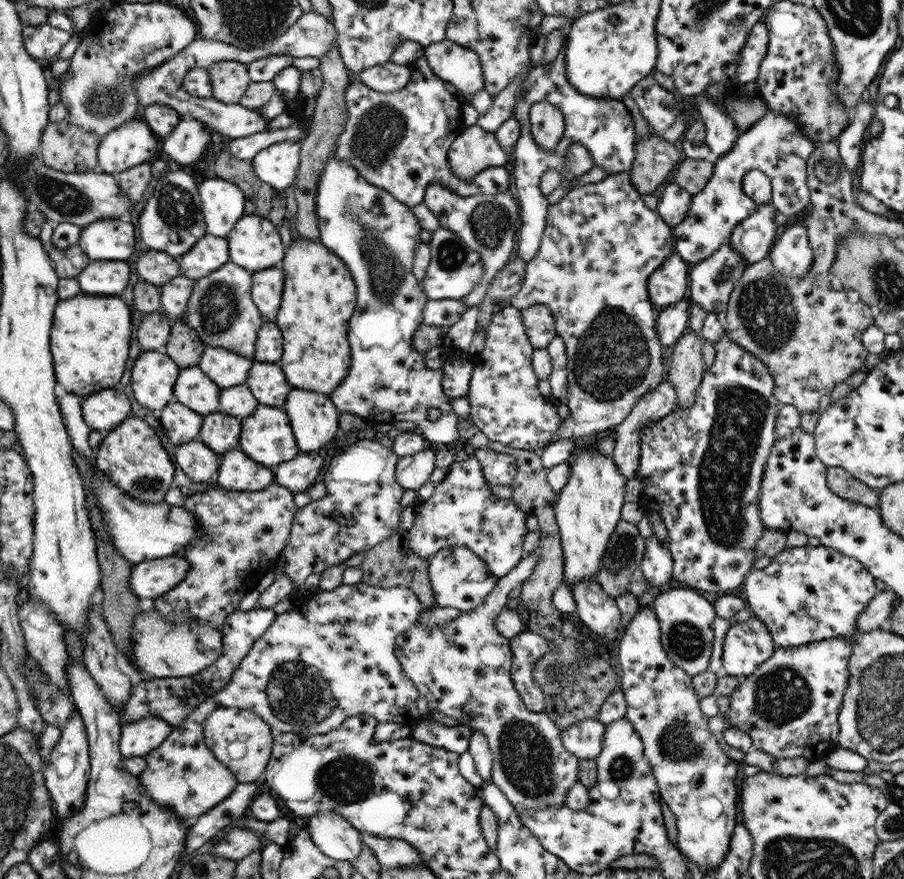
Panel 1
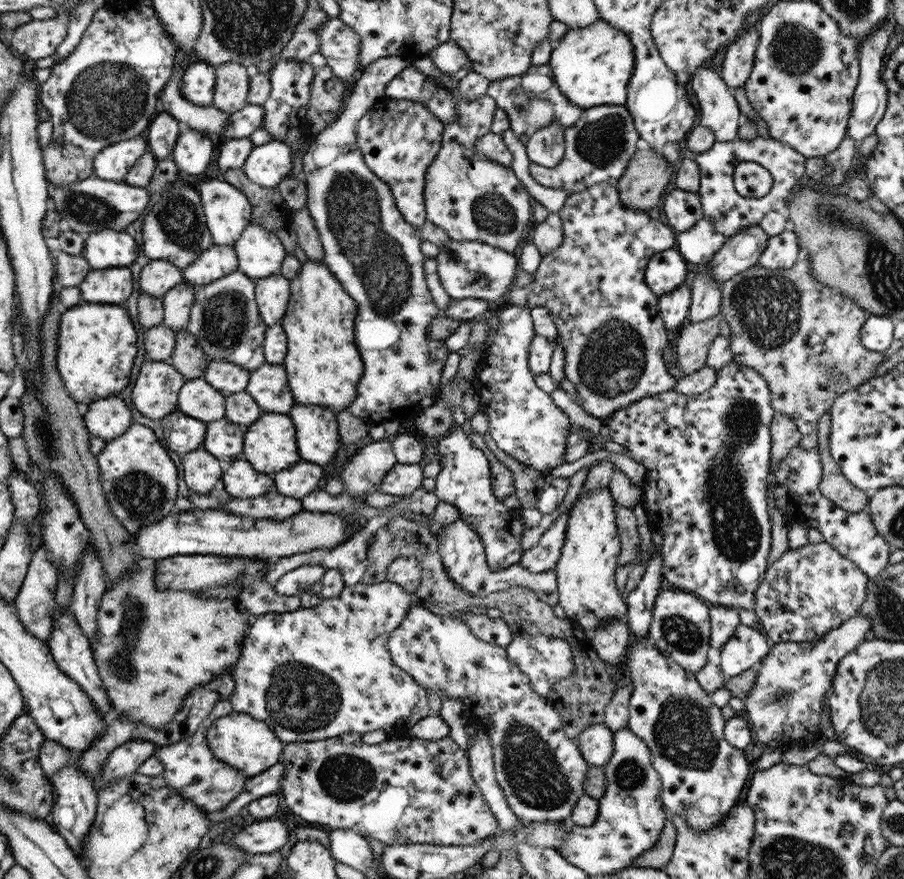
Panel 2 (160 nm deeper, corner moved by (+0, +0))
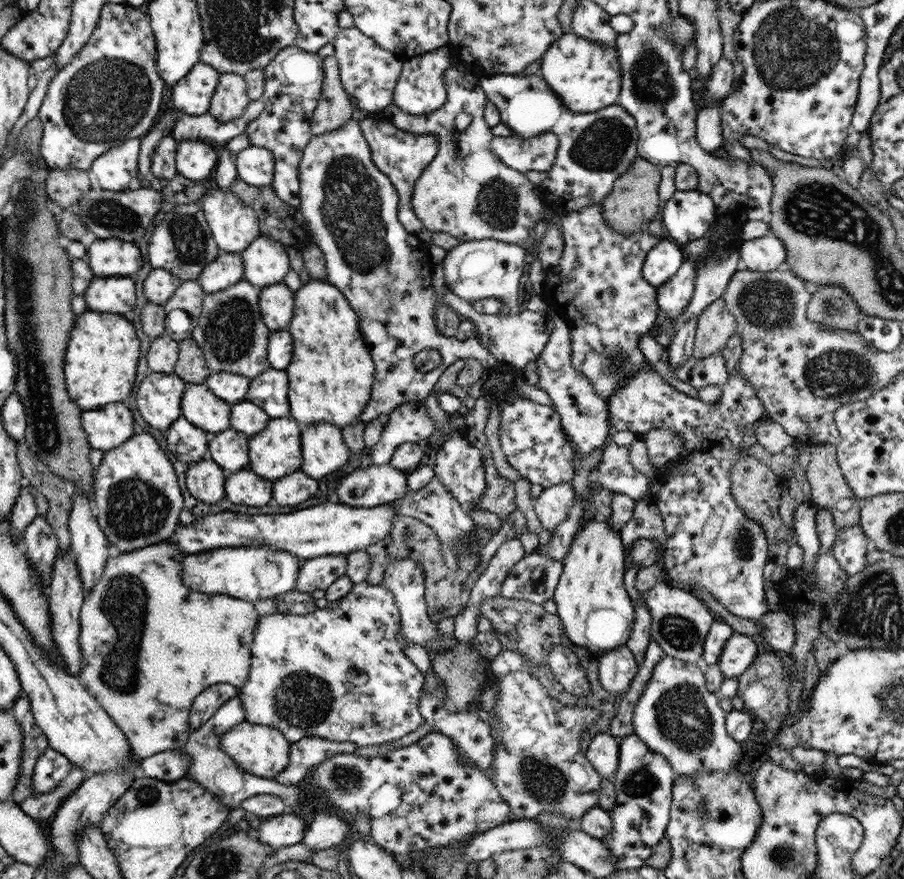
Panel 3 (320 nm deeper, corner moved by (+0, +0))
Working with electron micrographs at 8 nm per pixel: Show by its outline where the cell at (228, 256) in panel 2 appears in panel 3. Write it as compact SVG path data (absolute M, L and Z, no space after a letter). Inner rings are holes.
M220 251L215 262L207 264L196 281L205 293L225 290L245 280L245 264L241 253Z

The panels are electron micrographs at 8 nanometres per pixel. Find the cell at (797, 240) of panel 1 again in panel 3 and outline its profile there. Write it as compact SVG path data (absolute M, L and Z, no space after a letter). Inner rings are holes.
M772 232L745 240L739 248L741 267L756 272L774 271L785 262L785 258L786 247Z

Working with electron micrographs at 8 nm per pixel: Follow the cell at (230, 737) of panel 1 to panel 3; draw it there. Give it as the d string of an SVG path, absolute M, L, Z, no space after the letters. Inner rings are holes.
M244 720L238 723L238 726L234 726L232 730L225 731L219 746L224 753L235 760L236 764L240 765L242 770L263 779L272 779L289 766L292 742L277 728L264 724L252 724Z

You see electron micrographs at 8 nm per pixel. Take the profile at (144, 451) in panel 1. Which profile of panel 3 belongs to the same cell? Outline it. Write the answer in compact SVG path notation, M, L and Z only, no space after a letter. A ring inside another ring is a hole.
M138 433L131 436L119 447L105 451L99 467L93 474L93 500L98 506L97 523L111 544L120 550L135 551L158 543L164 543L177 530L178 514L184 506L182 490L176 482L176 470L172 462L166 458L164 450L148 433Z

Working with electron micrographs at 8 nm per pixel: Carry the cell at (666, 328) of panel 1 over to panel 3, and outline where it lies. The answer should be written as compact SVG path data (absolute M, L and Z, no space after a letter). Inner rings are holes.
M683 262L676 274L657 287L657 303L668 317L678 318L692 298L697 269L693 263Z

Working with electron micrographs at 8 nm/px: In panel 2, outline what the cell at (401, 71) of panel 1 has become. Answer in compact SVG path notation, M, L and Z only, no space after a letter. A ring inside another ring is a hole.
M411 63L387 84L386 98L421 102L444 123L461 119L457 116L453 95L447 89L437 87L427 73Z

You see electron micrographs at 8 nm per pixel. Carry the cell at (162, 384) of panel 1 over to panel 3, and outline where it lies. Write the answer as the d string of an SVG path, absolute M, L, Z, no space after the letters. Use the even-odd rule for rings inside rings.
M150 373L138 388L141 418L152 429L166 432L183 415L182 400L188 383L173 373Z

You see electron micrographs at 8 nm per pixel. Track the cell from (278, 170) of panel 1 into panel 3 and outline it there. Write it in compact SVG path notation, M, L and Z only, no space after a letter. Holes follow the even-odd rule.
M250 146L236 153L237 178L250 186L265 187L274 182L275 158L266 148Z

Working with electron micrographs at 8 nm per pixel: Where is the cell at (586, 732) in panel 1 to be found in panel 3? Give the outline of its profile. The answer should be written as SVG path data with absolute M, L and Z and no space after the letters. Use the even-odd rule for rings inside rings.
M608 731L599 732L590 741L586 750L586 758L596 769L601 778L612 779L619 765L620 739Z

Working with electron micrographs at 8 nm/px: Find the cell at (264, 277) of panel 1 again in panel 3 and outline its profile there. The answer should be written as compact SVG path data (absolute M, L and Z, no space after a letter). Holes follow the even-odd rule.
M284 282L264 287L260 291L263 319L272 332L287 329L295 310L295 292Z

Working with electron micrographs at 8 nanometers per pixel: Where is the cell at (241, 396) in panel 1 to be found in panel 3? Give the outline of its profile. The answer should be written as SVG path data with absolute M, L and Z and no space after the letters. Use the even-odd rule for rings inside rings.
M248 400L231 406L231 428L252 437L267 428L271 418L259 405Z

